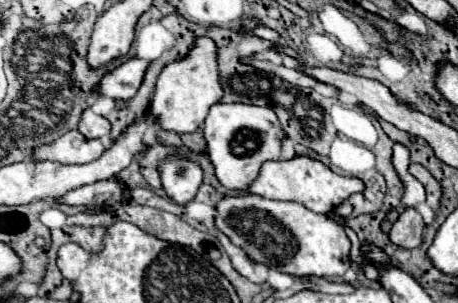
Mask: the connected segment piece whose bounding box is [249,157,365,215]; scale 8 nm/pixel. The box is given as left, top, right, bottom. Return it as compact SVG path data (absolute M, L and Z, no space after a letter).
M293 157L291 161L267 161L261 167L257 181L249 187L249 193L275 201L295 201L305 205L313 213L327 215L337 205L347 201L353 193L359 193L363 189L365 185L357 177L341 177L333 173L329 167L325 167L321 161L309 157Z

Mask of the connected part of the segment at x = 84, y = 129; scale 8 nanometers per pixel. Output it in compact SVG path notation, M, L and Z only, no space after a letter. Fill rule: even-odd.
M87 109L81 117L81 125L79 131L87 137L87 139L105 139L111 133L111 125L105 117L95 115L91 109Z

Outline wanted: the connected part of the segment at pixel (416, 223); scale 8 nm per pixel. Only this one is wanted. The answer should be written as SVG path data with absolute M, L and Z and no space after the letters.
M405 209L399 219L393 223L391 231L389 231L389 239L405 249L413 249L421 245L423 239L423 217L415 211L415 209Z

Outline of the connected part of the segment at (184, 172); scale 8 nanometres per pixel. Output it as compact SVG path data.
M177 157L165 159L159 169L165 193L173 199L173 203L185 207L195 197L203 181L203 169L193 161L181 161Z

